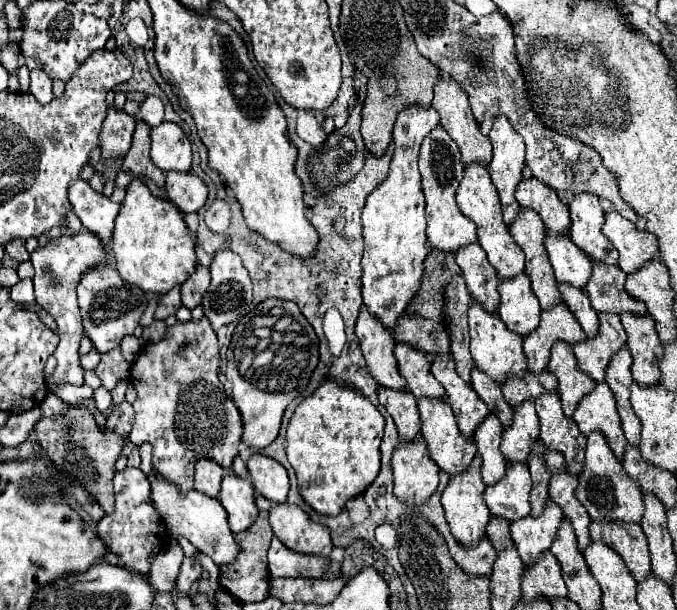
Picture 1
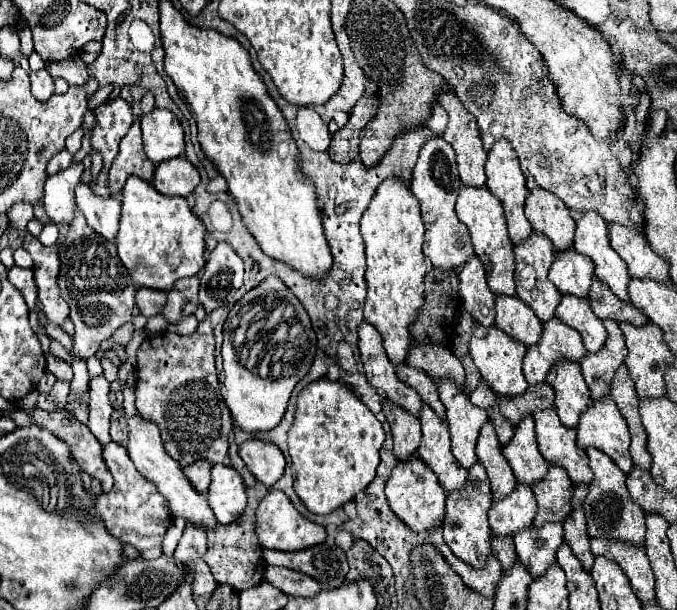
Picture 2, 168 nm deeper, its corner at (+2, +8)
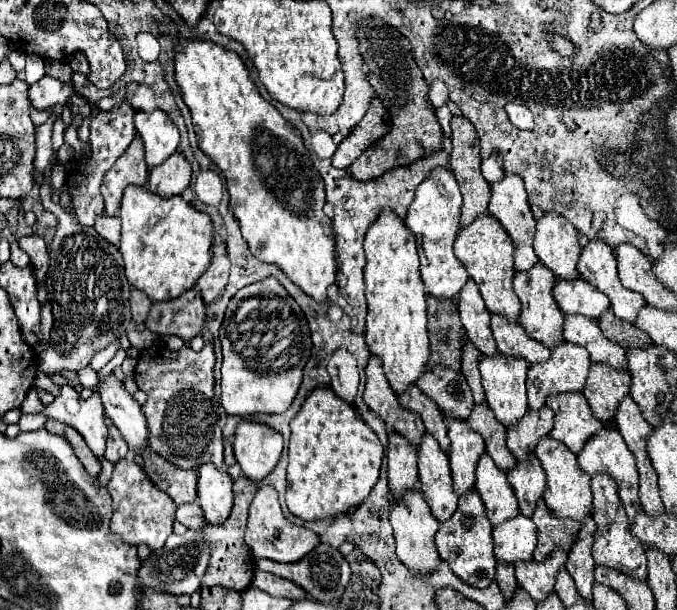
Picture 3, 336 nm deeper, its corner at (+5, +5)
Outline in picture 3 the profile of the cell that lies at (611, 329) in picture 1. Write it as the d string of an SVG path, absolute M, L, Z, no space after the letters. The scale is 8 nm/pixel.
M591 365L583 395L587 397L593 415L611 423L617 415L617 407L625 395L629 395L631 377L627 371L613 369L609 365Z

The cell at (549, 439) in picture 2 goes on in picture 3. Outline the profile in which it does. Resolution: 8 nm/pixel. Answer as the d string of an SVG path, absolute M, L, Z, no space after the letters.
M545 435L537 449L535 449L537 459L541 461L545 473L547 473L547 491L545 491L545 505L551 509L551 513L559 519L575 519L583 521L587 515L593 513L591 505L591 477L583 475L583 471L577 465L577 455L571 453L563 443L551 439Z

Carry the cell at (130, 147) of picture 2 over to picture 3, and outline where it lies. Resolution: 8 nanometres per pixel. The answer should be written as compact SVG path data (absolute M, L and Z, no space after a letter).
M135 137L125 155L121 155L103 177L101 195L105 199L105 215L115 215L119 211L123 189L127 185L145 185L147 177L149 167L145 163L143 143Z

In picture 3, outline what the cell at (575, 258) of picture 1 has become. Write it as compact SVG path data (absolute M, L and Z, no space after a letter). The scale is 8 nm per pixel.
M581 277L575 281L559 279L553 295L563 315L583 315L591 321L599 321L603 311L609 309L609 299Z

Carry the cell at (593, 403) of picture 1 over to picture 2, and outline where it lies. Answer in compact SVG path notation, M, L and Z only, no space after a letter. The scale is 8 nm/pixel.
M610 396L592 400L592 404L580 416L576 434L580 448L596 446L604 454L608 454L626 474L632 470L632 458L628 452L628 426Z

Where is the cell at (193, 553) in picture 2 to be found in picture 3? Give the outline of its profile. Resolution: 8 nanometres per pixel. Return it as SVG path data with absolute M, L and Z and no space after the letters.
M197 503L191 505L179 505L177 507L177 521L191 529L201 529L205 525L205 517L201 513L201 507Z

